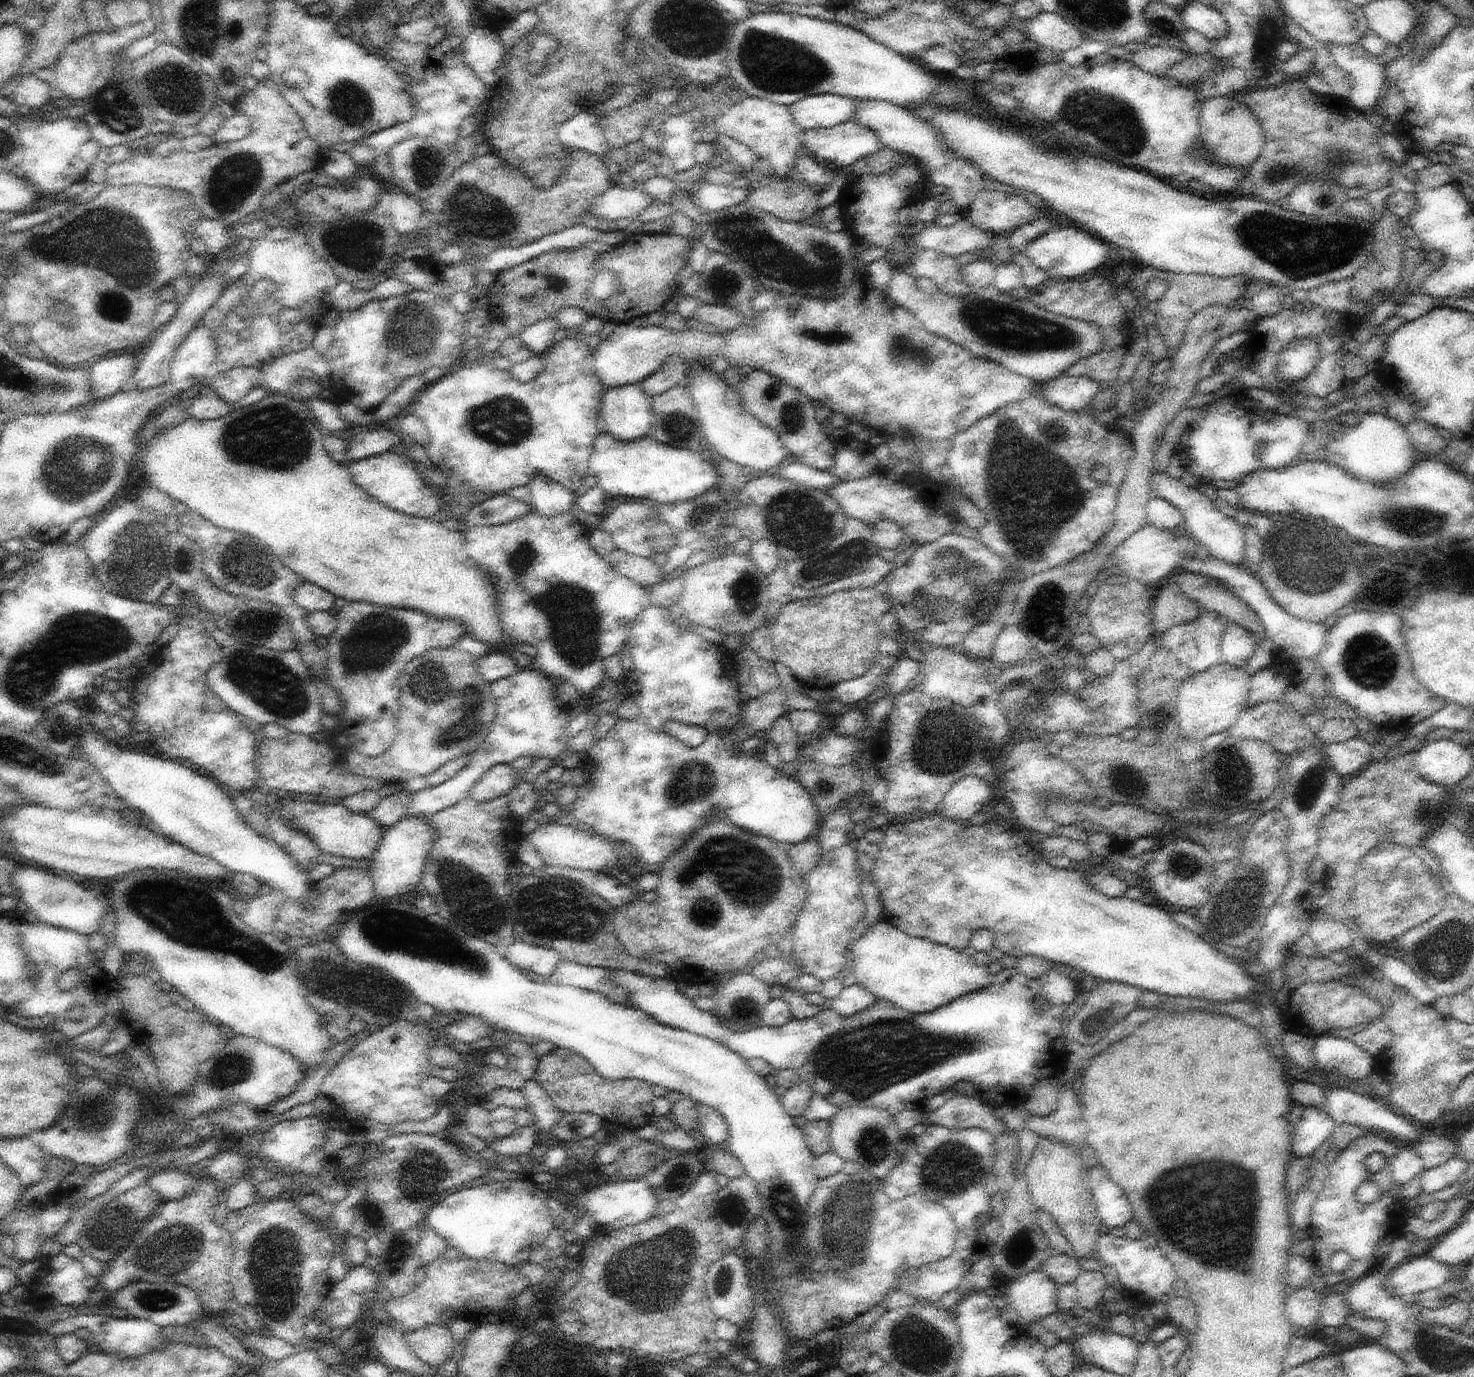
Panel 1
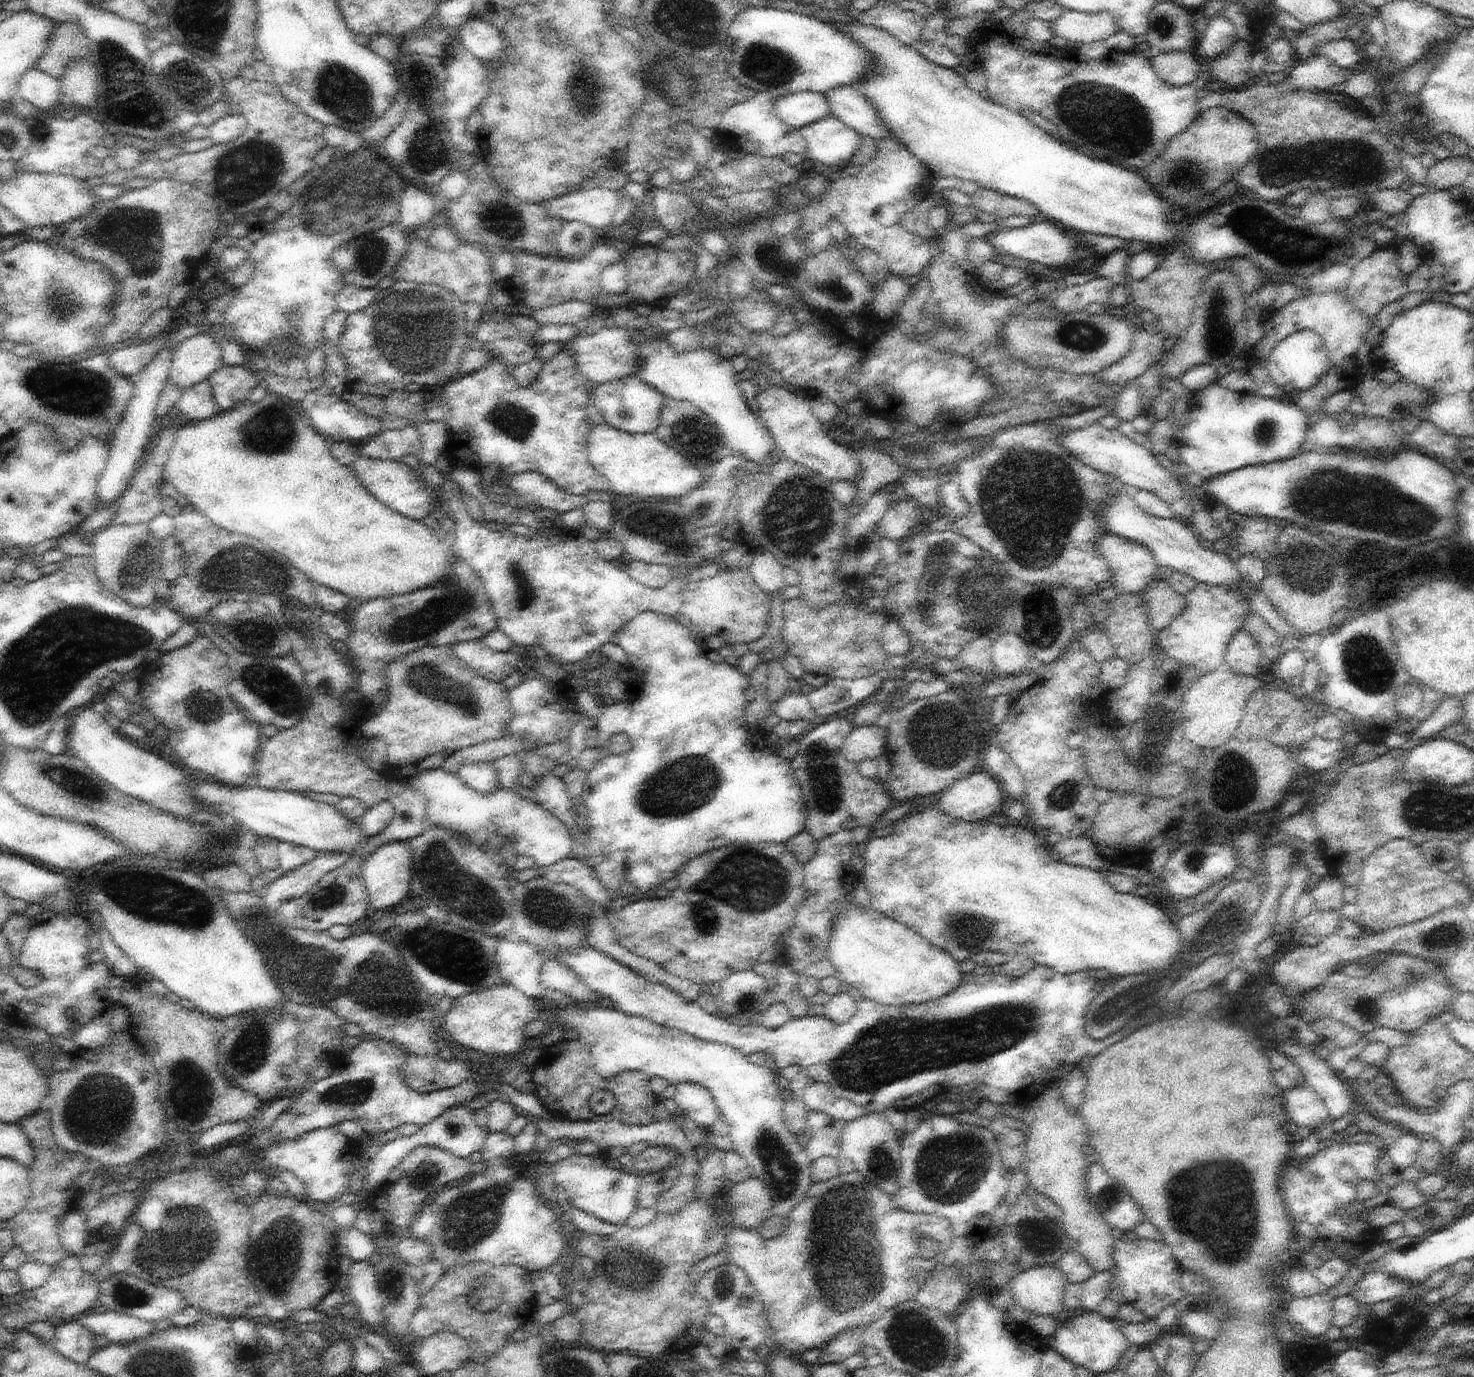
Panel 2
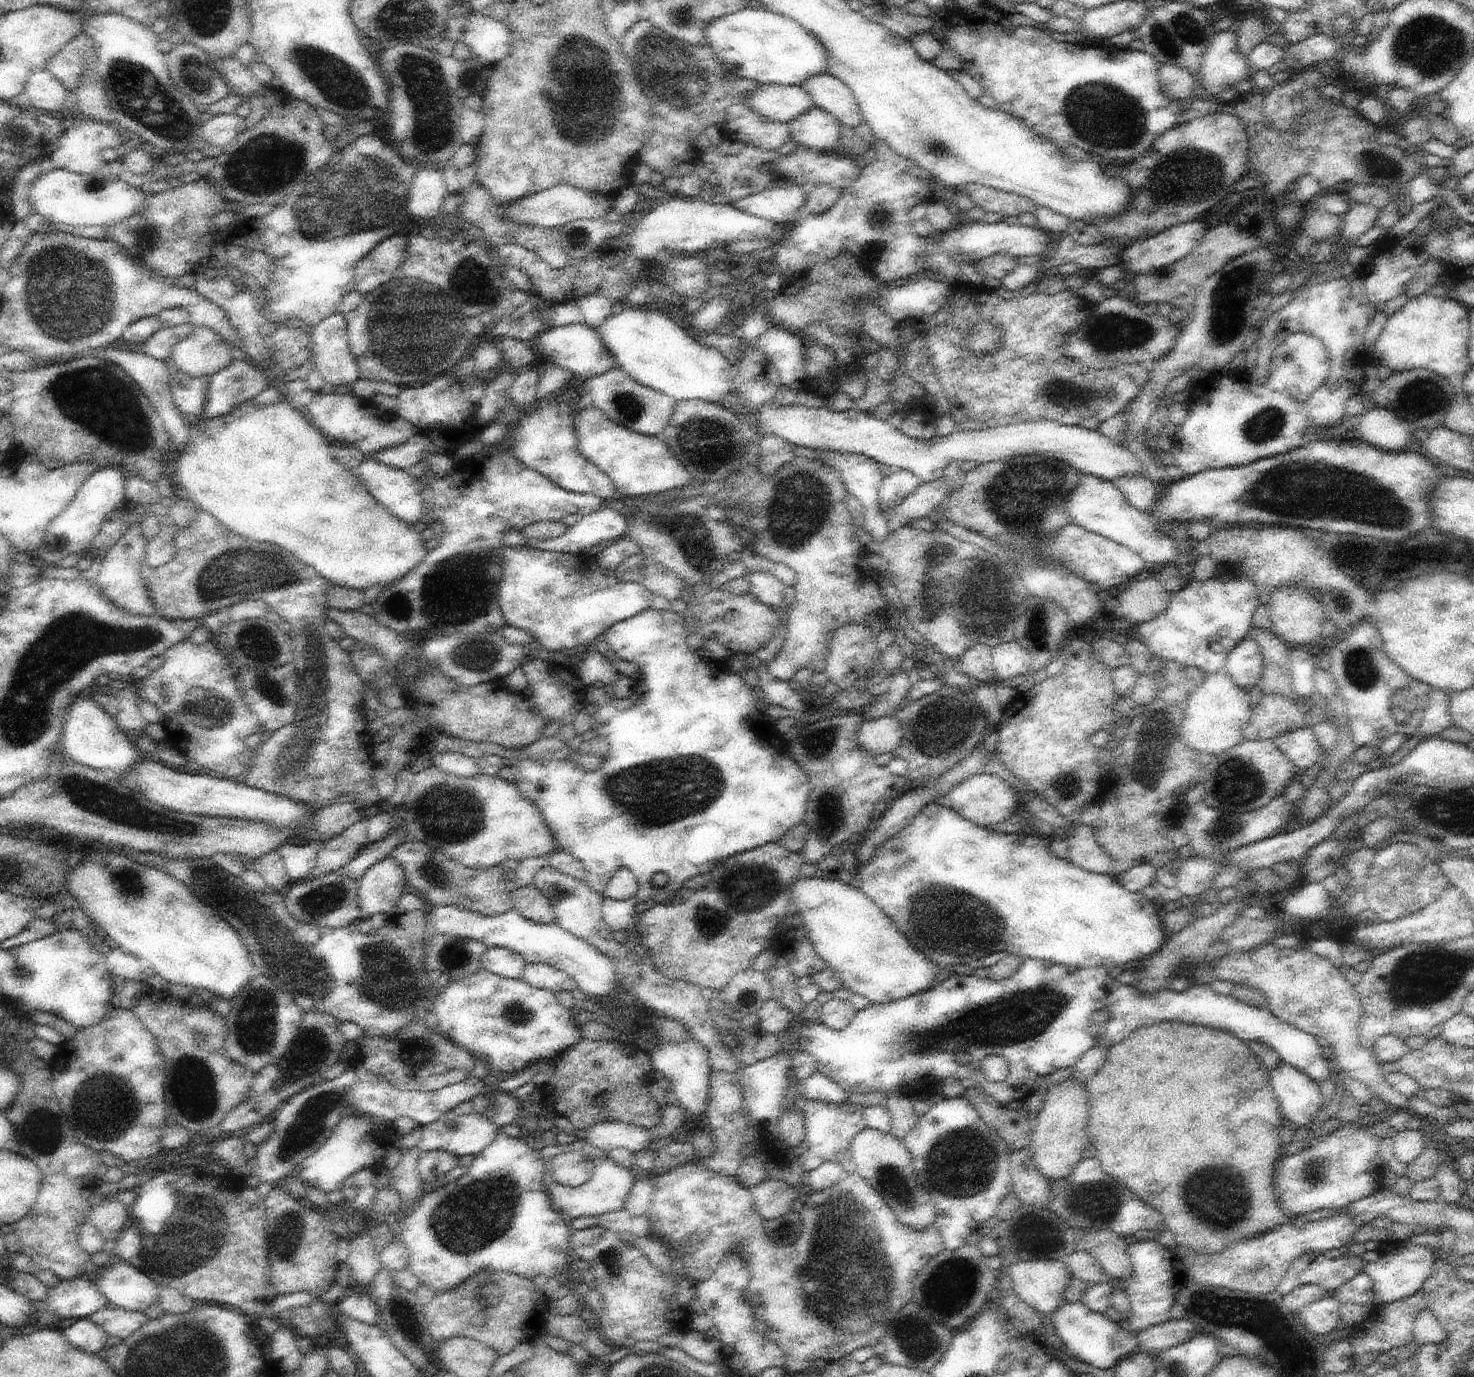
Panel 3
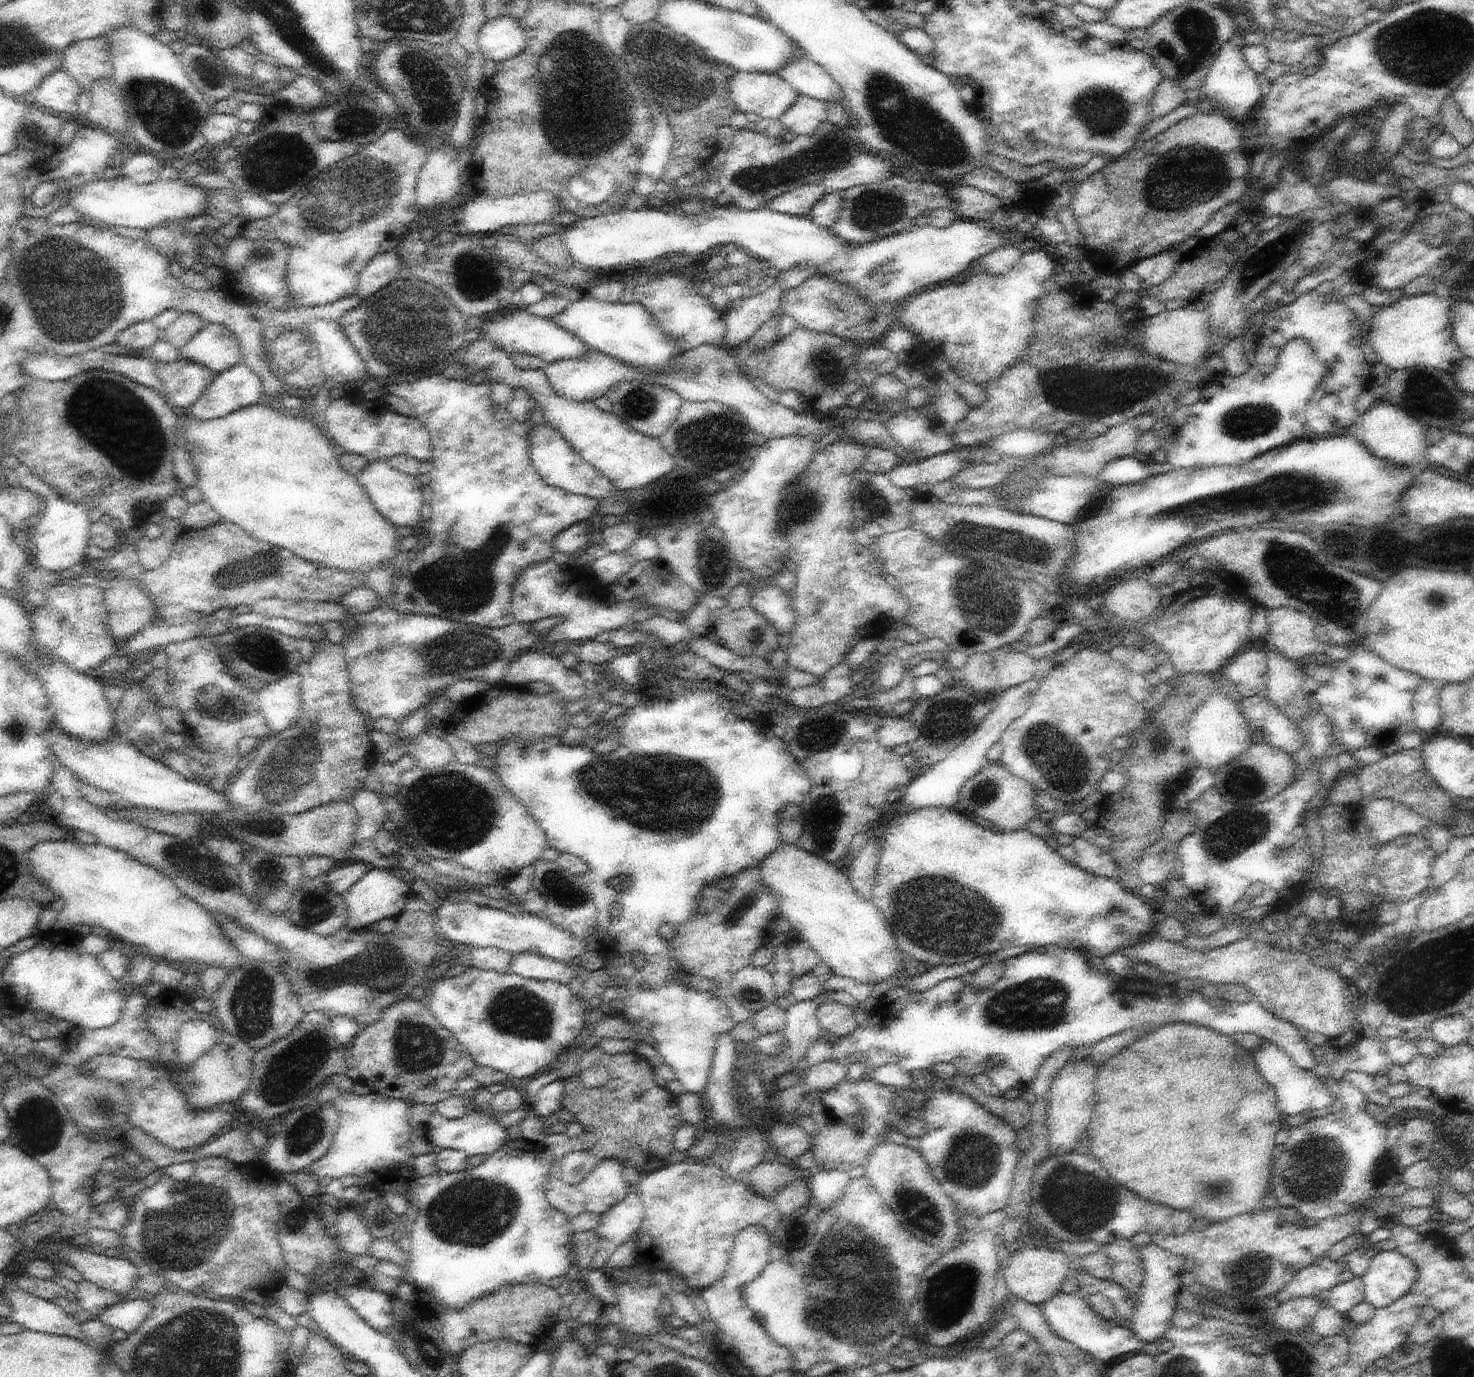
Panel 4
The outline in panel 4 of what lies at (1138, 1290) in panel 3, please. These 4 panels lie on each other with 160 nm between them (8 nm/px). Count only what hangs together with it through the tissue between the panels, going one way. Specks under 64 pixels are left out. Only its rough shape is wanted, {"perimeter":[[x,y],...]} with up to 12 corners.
{"perimeter":[[1142,1247],[1131,1323],[1145,1343],[1173,1325],[1186,1257]]}

